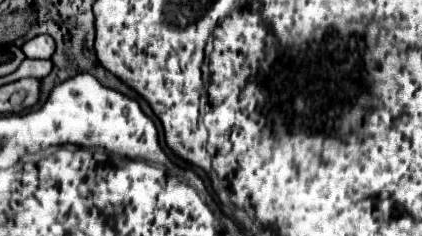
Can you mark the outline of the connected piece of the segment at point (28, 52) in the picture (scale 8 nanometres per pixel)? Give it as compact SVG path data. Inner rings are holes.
M35 36L23 44L23 52L27 58L51 58L55 52L55 42L51 36Z

